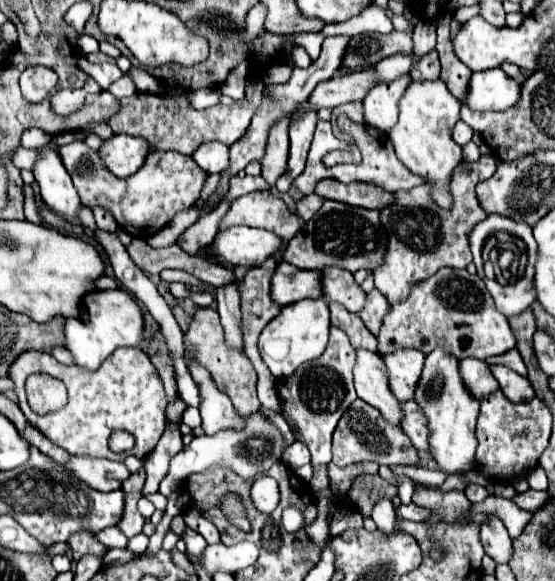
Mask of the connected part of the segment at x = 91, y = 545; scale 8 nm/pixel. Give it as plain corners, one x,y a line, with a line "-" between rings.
81,532
81,534
75,534
71,540
69,540
69,546
73,550
73,558
79,560
83,554
97,554
97,556
103,556
107,552
107,548
89,532

